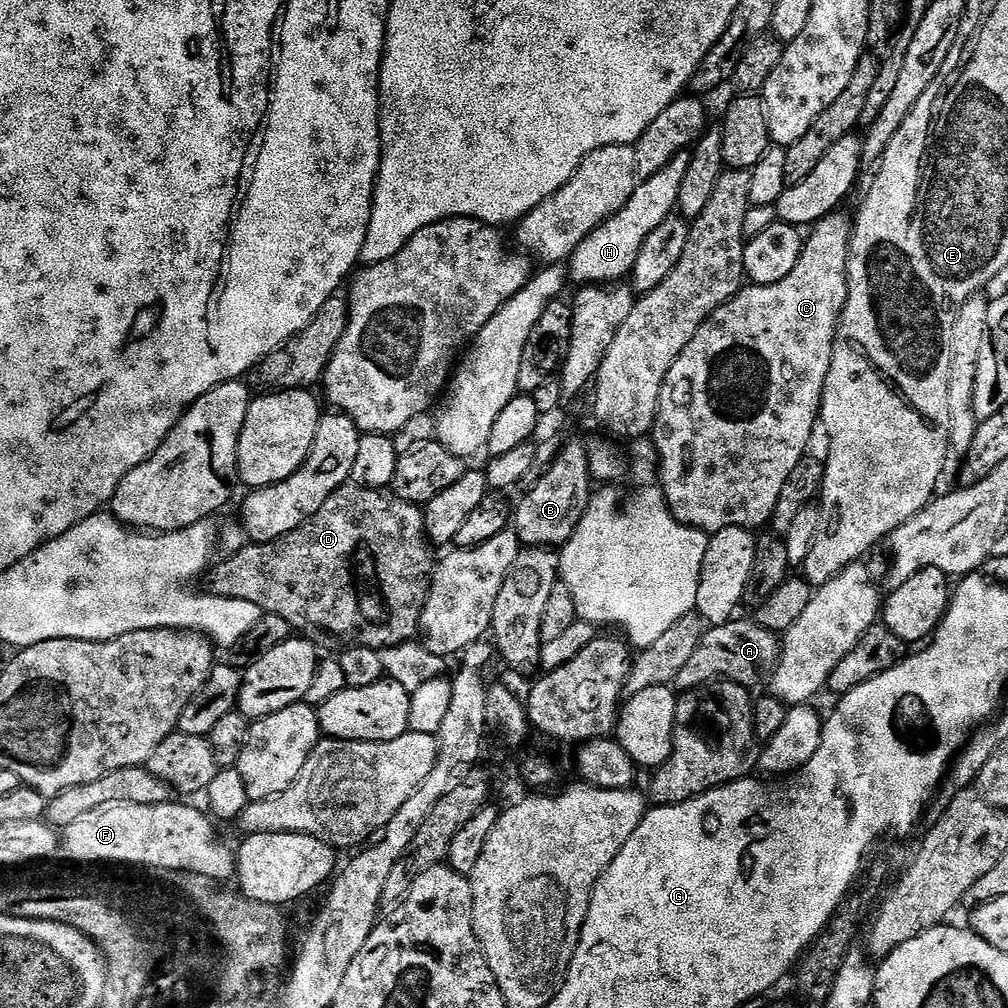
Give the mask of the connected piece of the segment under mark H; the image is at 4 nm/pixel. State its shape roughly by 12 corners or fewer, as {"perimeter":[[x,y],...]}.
{"perimeter":[[687,151],[640,180],[570,257],[577,285],[623,281],[677,211]]}

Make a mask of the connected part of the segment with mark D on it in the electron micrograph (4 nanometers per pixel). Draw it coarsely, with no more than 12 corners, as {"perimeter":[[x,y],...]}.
{"perimeter":[[349,482],[206,576],[313,642],[417,639],[421,505]]}

